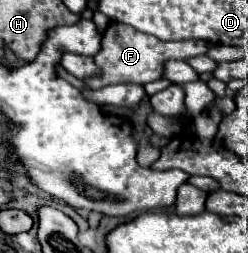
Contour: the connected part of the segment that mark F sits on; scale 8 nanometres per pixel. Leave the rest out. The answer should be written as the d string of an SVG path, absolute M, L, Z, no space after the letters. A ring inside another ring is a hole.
M109 23L109 27L103 31L101 49L93 57L97 69L101 69L101 77L89 77L89 81L83 81L89 89L103 89L107 85L119 85L119 83L137 83L145 85L149 81L161 79L161 73L165 69L165 61L187 61L189 57L205 55L213 47L207 41L161 41L153 35L145 35L129 25L123 23Z

